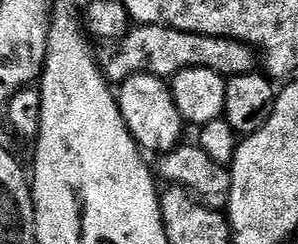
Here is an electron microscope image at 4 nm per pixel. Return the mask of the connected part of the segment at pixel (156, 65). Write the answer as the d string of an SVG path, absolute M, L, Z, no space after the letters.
M148 23L132 26L119 39L100 42L97 62L107 82L118 85L134 75L156 75L158 79L170 80L172 75L194 67L213 69L213 73L229 80L238 75L252 74L257 67L257 55L239 39L209 37Z

